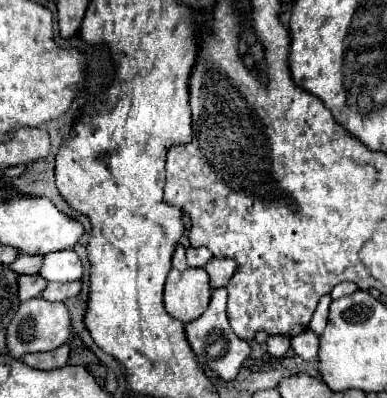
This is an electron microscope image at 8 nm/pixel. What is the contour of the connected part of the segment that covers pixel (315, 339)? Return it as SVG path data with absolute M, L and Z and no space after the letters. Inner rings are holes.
M307 328L303 334L291 338L291 348L303 360L315 360L317 358L317 350L319 350L319 336Z

